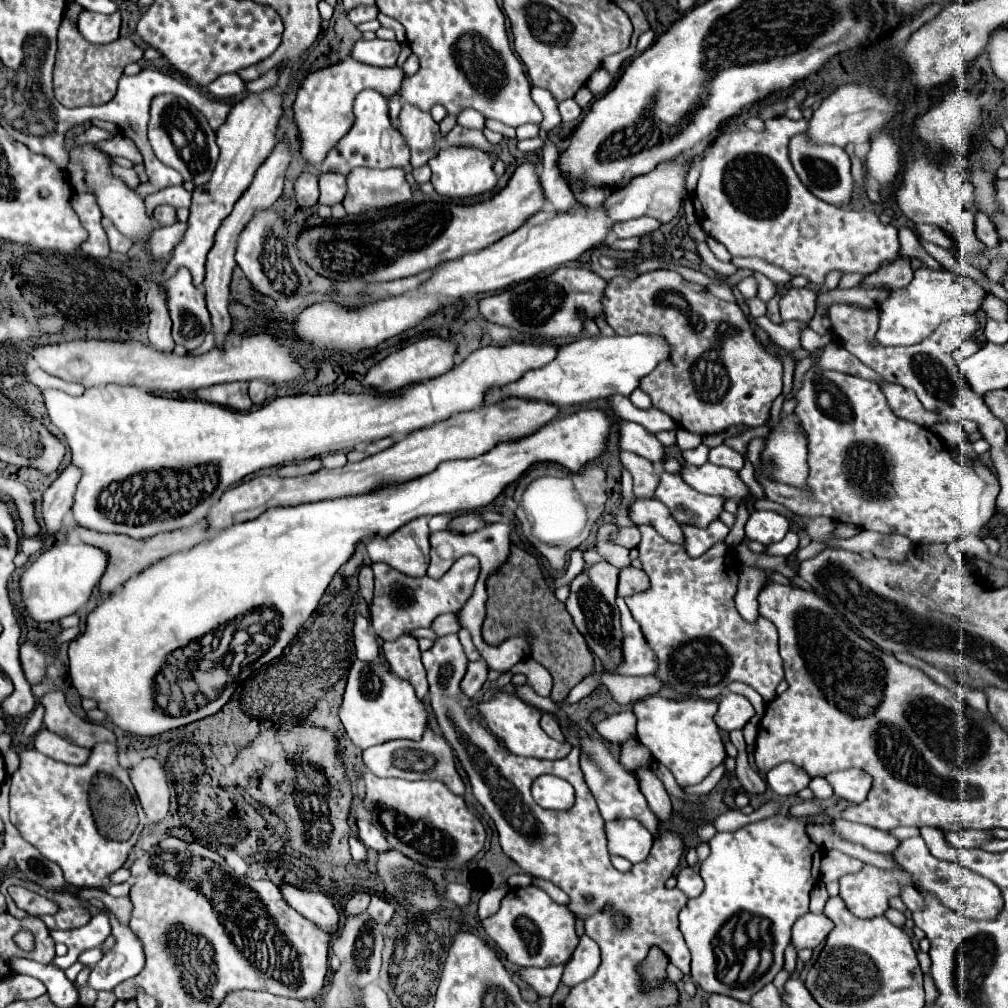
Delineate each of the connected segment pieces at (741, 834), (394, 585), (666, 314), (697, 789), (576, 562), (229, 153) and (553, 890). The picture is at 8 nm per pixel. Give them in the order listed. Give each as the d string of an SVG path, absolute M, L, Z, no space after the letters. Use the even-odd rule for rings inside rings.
M770 816L742 826L736 832L716 832L708 842L710 856L700 866L700 876L706 884L704 892L690 898L680 912L680 930L692 952L692 980L708 994L724 994L748 1002L762 986L784 966L784 950L790 942L790 928L802 914L808 912L810 892L820 880L820 860L824 850L810 840L806 822L794 816ZM748 954L758 954L756 966L746 966Z
M462 556L458 558L452 568L438 580L430 576L412 578L404 576L402 572L396 572L388 564L372 564L374 570L374 600L368 604L370 622L374 626L374 632L382 640L396 640L402 634L410 634L416 628L428 628L436 616L446 612L458 612L462 604L468 602L472 596L474 584L480 574L480 560L476 556Z
M654 270L654 272L646 272L646 274L640 274L636 280L628 280L628 278L612 278L608 282L608 288L604 292L604 314L606 314L606 322L616 330L616 334L620 336L632 336L632 334L656 334L660 338L664 338L668 344L670 344L670 356L666 362L660 362L652 374L644 376L640 380L640 390L646 392L650 398L652 398L652 404L654 408L666 412L680 428L688 430L688 432L694 432L698 436L710 436L710 434L720 434L732 426L738 426L738 424L746 424L746 426L764 426L768 416L770 416L770 408L772 408L772 402L782 394L782 362L778 358L774 358L770 352L764 350L764 346L756 340L754 336L754 330L752 326L748 324L748 318L746 314L742 312L742 308L736 304L736 302L726 302L726 300L720 300L716 298L714 294L710 294L710 290L706 286L698 286L694 282L688 282L684 280L678 272L674 270Z
M722 763L714 768L700 784L683 788L683 791L688 794L707 794L718 784L718 782L725 775L725 770L725 764Z
M575 549L570 554L570 563L568 569L562 577L555 580L555 587L560 588L565 585L569 585L570 582L583 571L585 562L583 559L583 551Z
M266 90L258 96L248 96L246 100L238 102L230 110L226 122L216 132L216 142L220 146L220 158L218 158L216 170L208 184L198 186L194 190L190 218L188 218L188 230L186 230L182 242L174 248L168 268L166 268L166 274L176 272L178 266L186 266L192 272L196 286L200 286L204 282L206 254L210 252L210 248L214 244L214 234L220 228L222 220L232 212L236 200L250 186L250 182L256 174L256 168L260 168L260 164L264 164L264 160L270 156L272 148L276 146L274 132L276 132L280 114L282 114L282 98L278 94L274 94L274 90Z
M534 878L532 880L532 884L540 884L540 888L544 888L558 904L570 904L570 898L568 898L568 894L566 892L562 892L558 886L554 886L552 882L548 882L548 880L540 880L540 878Z

